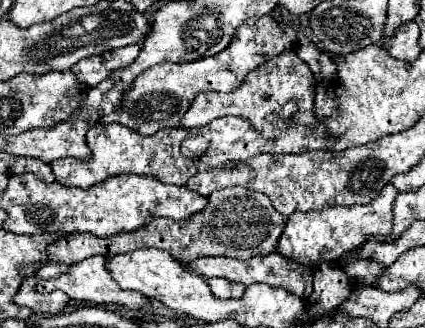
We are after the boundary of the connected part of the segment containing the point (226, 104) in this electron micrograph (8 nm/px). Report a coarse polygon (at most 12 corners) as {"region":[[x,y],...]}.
{"region":[[283,50],[229,94],[201,92],[181,118],[205,126],[225,114],[261,130],[285,102],[313,124],[315,80]]}

